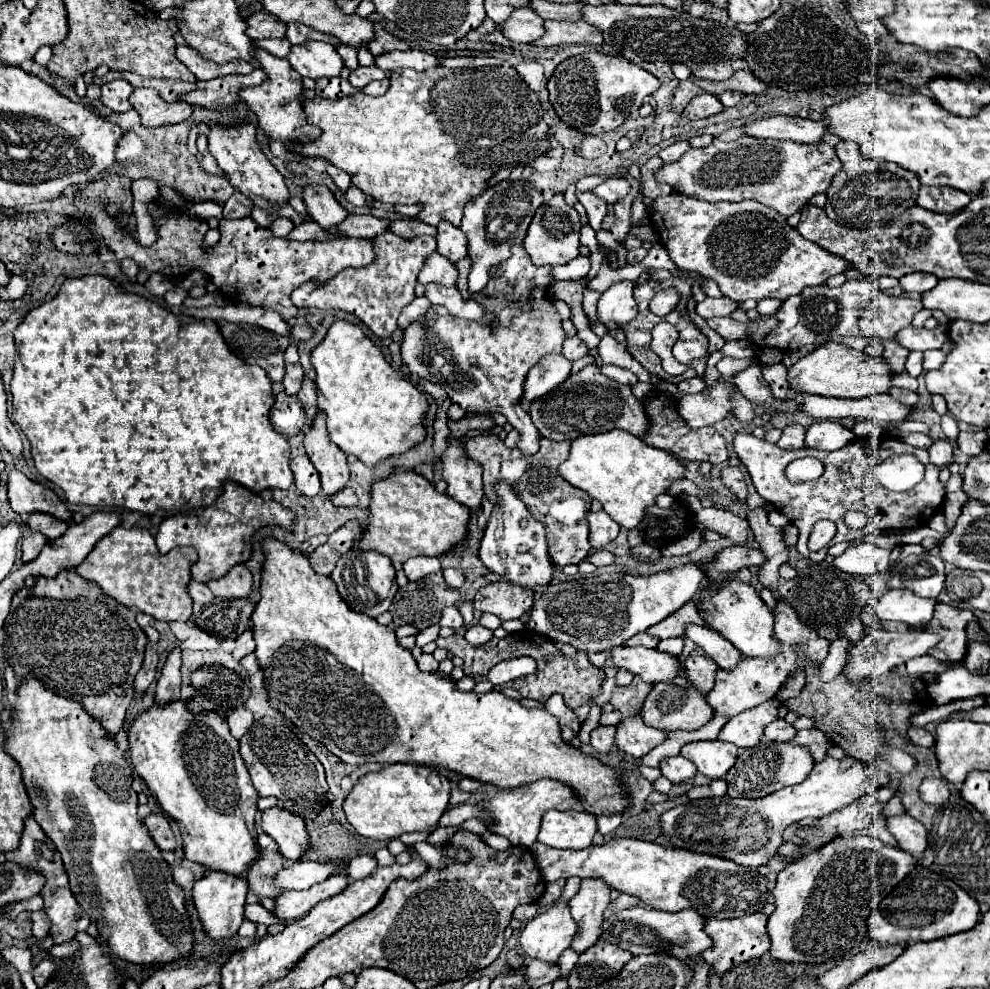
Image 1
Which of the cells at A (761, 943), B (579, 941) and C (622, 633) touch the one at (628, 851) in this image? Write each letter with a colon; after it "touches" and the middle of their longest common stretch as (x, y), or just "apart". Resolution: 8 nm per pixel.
A: touches (733, 917)
B: touches (598, 878)
C: apart

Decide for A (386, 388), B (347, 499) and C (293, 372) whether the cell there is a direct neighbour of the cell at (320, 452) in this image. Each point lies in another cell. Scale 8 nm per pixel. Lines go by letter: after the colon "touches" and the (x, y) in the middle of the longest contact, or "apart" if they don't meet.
A: touches (329, 433)
B: touches (338, 490)
C: apart

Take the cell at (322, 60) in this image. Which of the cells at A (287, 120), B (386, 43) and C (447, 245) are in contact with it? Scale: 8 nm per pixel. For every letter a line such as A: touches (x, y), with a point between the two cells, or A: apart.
A: touches (294, 68)
B: apart
C: apart

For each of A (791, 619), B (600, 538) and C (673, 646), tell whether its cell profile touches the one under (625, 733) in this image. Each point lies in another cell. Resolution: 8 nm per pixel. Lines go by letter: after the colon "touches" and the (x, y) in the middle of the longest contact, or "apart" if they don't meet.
A: touches (655, 747)
B: apart
C: apart

